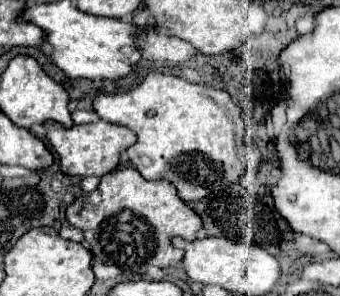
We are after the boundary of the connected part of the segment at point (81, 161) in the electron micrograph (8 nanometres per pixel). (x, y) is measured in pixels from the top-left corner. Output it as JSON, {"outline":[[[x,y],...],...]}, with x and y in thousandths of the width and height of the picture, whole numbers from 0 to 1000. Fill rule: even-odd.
{"outline":[[[147,405],[129,432],[147,486],[176,520],[176,574],[206,595],[306,595],[341,574],[353,561],[359,514],[400,486],[400,453],[388,453],[388,439],[306,405],[212,432],[188,432],[176,412]]]}

